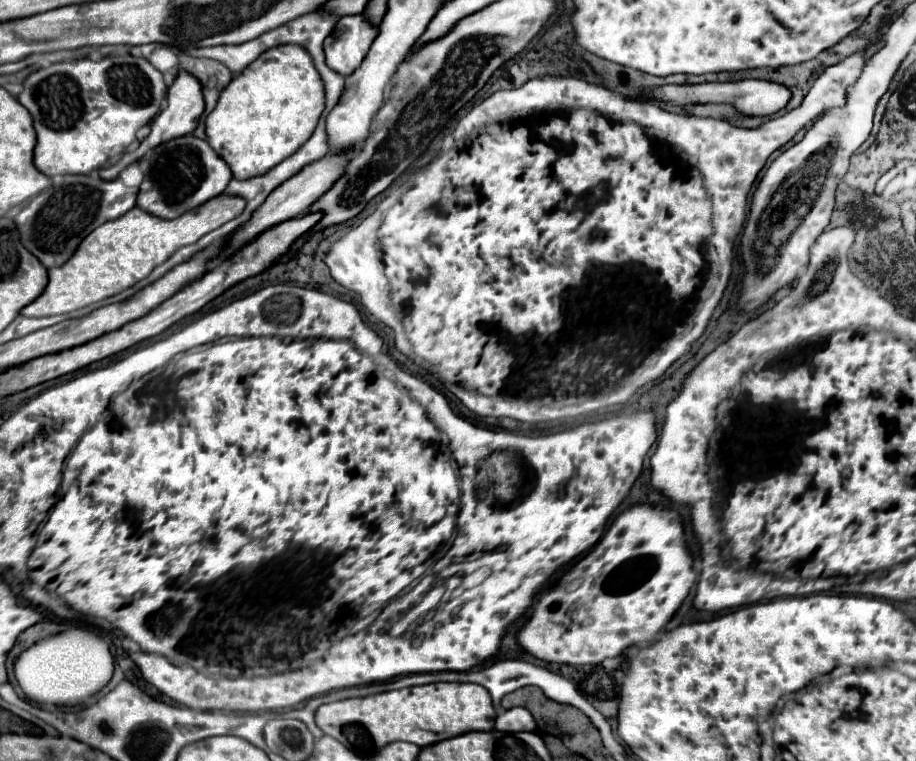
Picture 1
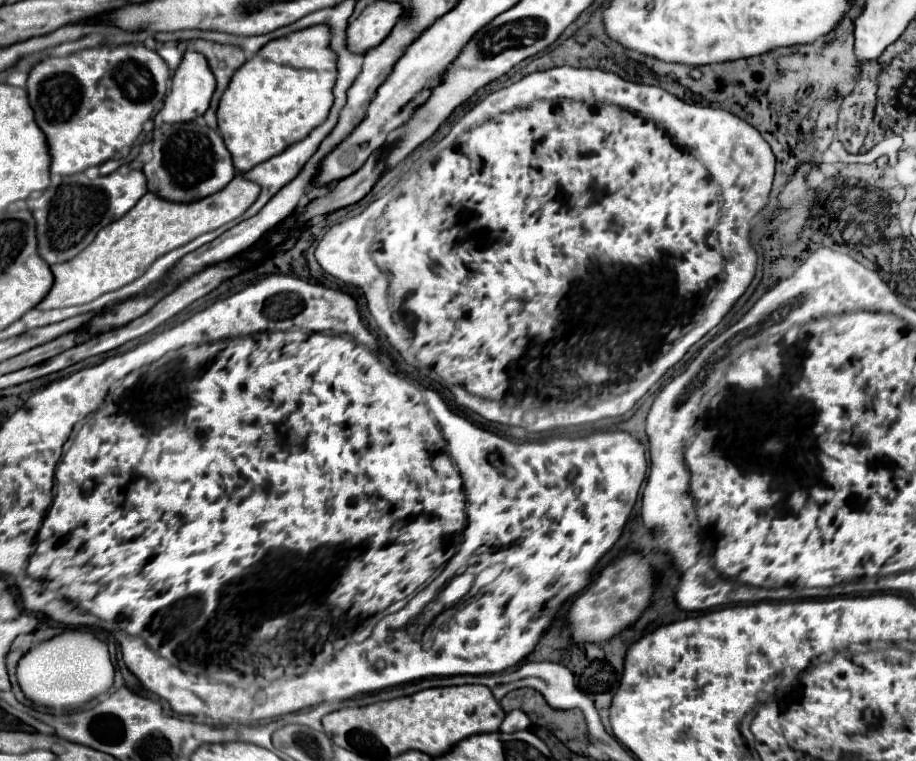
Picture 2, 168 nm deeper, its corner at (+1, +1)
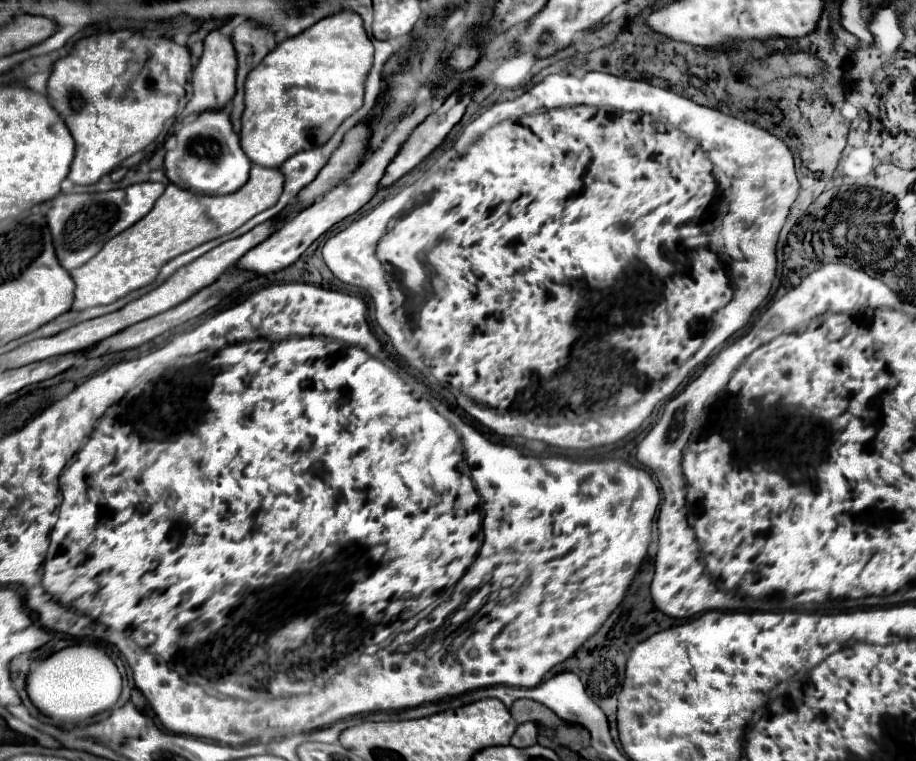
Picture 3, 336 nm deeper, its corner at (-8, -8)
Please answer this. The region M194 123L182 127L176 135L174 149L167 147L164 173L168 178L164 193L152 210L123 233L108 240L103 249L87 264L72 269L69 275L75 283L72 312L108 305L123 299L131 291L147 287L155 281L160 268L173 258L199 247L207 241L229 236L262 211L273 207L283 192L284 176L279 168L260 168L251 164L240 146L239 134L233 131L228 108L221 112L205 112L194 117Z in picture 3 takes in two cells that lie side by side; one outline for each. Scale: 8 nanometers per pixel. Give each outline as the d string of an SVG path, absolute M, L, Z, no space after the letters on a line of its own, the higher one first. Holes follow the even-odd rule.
M228 108L201 113L192 120L196 121L178 131L174 149L167 147L163 170L169 184L202 196L223 196L238 191L248 182L253 164L240 146L239 134L233 131Z
M253 164L248 182L228 195L202 196L167 184L164 193L145 217L108 240L87 264L69 272L75 283L72 312L114 303L131 291L152 284L160 268L168 261L207 241L229 236L258 213L273 207L283 192L284 180L279 168L260 168Z

